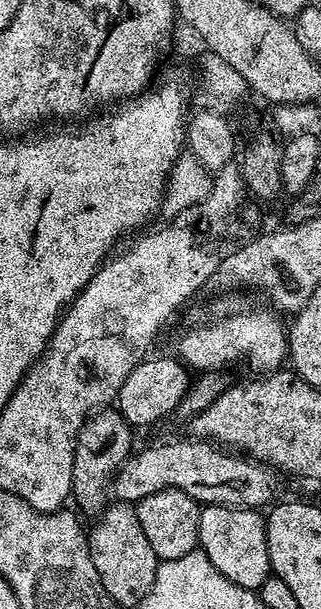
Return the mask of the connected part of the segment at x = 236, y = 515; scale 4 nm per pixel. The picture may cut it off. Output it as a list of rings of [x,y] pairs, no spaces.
[[[206,505],[201,508],[198,519],[198,547],[204,552],[206,559],[214,563],[216,570],[222,571],[222,575],[230,579],[230,583],[259,591],[262,583],[273,576],[270,551],[266,543],[267,530],[263,512],[243,509],[237,505]]]

